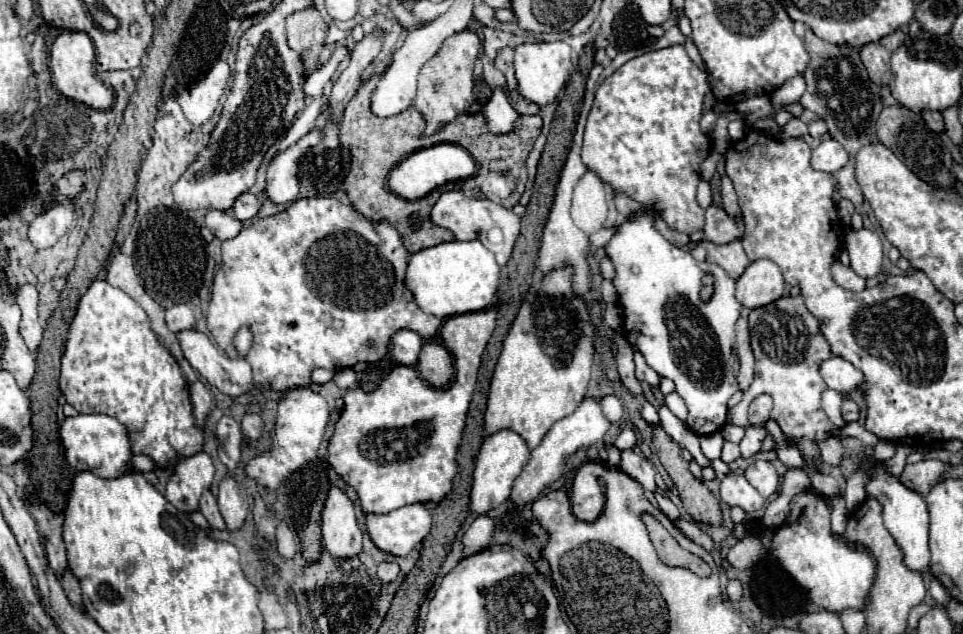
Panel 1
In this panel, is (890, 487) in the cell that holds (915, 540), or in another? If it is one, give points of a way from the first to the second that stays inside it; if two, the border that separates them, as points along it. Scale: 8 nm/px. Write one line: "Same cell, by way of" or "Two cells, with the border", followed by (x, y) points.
Same cell, by way of (907, 514)

